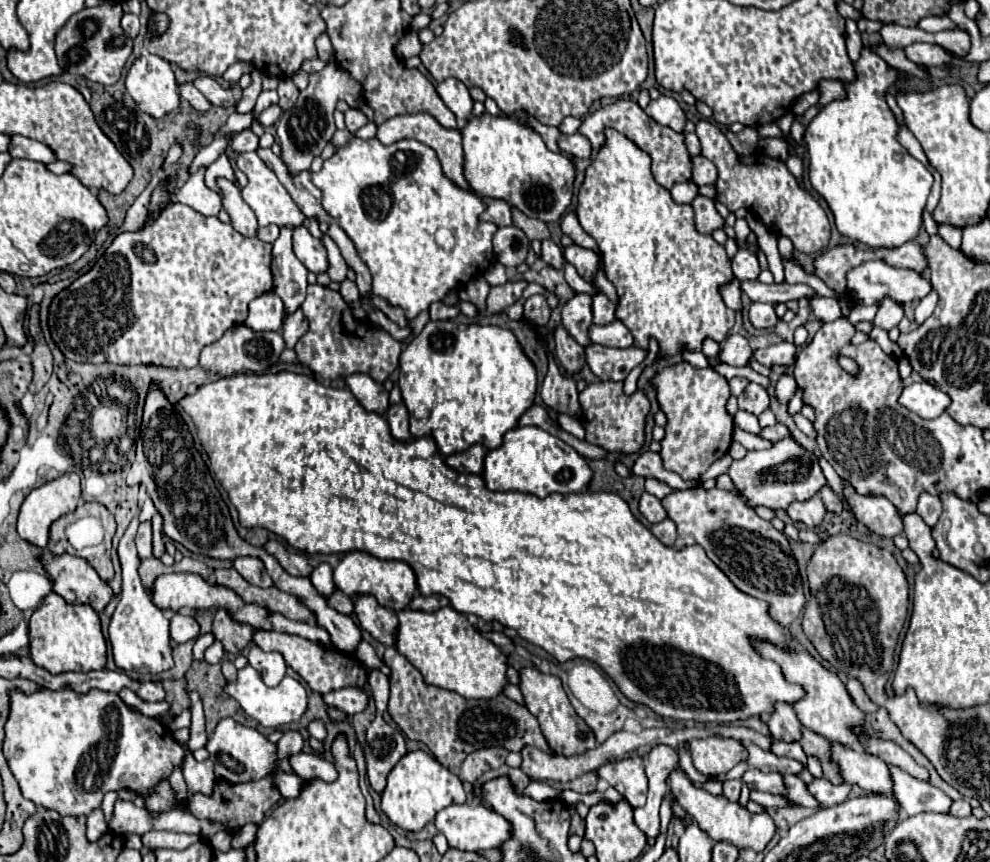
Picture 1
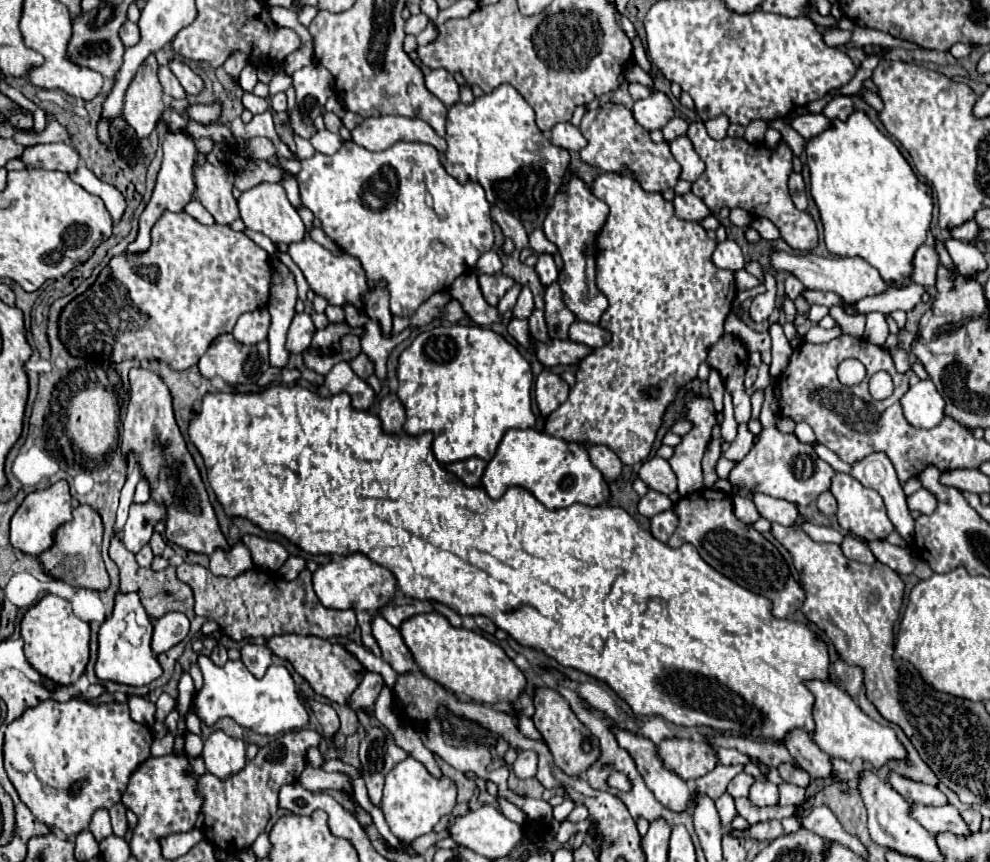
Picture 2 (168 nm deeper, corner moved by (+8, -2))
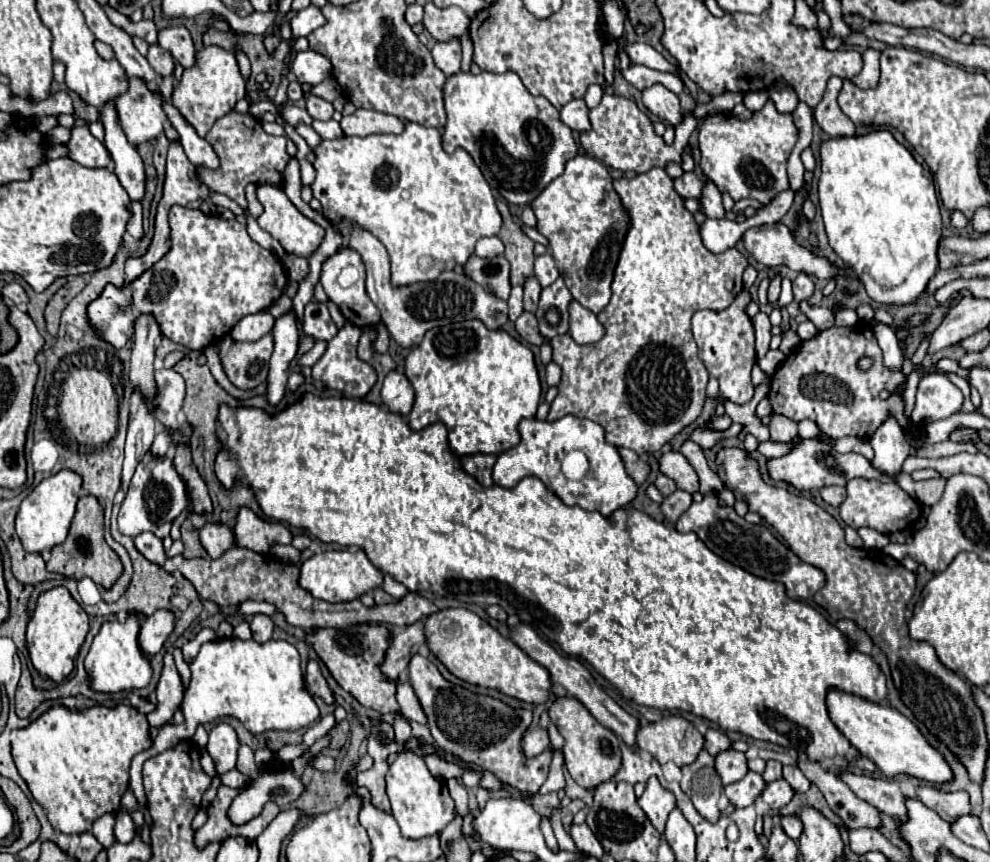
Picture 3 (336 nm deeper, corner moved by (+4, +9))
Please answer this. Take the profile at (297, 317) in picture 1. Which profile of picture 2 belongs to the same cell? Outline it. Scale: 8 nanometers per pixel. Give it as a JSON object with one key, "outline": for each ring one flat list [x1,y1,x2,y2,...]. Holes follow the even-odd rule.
{"outline":[[296,313,292,319,292,325,288,329,286,349,290,353,302,353,304,349,310,347,314,331,316,331,316,327,312,323,312,317,308,313]]}

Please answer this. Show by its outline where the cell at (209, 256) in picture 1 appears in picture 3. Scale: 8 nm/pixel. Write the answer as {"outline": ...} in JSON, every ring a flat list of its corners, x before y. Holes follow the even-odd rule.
{"outline":[[172,206,168,220,170,250,136,280,120,288,106,284,102,294,88,304,88,324,114,348,124,348,134,336,136,318,150,314,166,338,190,350,204,350,226,336,242,316,266,310,284,292,282,262,270,250,260,248,238,220,206,216,184,206]]}

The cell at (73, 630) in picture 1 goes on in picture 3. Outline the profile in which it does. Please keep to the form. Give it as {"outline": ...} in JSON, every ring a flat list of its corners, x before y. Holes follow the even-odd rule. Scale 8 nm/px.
{"outline":[[54,586,38,596,34,614,28,622,26,642,28,642,28,654,34,664,34,668,56,682,62,682,68,678,74,670,74,660,80,652,80,646,86,640,86,634,90,630,90,620,84,608,70,596,70,592,64,586]]}

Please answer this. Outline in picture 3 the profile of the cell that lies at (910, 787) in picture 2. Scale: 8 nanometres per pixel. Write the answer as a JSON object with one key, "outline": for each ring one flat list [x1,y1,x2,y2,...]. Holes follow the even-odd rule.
{"outline":[[918,786,916,788,918,798,932,808,940,818,944,820,954,820,960,814,970,814,970,802,968,802,968,792,958,790,958,792,946,792,936,786]]}

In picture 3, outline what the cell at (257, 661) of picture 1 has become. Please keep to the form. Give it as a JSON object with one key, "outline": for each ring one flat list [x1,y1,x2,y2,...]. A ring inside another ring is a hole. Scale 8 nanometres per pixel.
{"outline":[[256,614,254,620,250,622,250,628,252,628,252,640,256,640,258,644,266,644,268,640,272,640,274,624,272,624,272,620,268,616]]}

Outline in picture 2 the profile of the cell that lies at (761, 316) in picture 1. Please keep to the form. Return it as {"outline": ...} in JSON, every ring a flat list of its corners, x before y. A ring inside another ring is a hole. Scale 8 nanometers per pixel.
{"outline":[[766,273,766,293,762,295,756,295,752,299,752,305,750,305,750,317,760,323,764,319,770,317,770,313,774,311,774,297,776,297,776,281,774,281,774,275,772,273]]}

